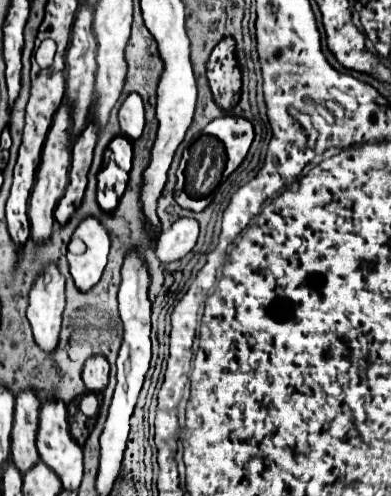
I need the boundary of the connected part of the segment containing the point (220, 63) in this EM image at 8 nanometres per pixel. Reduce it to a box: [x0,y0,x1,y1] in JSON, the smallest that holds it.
[207,37,241,111]

